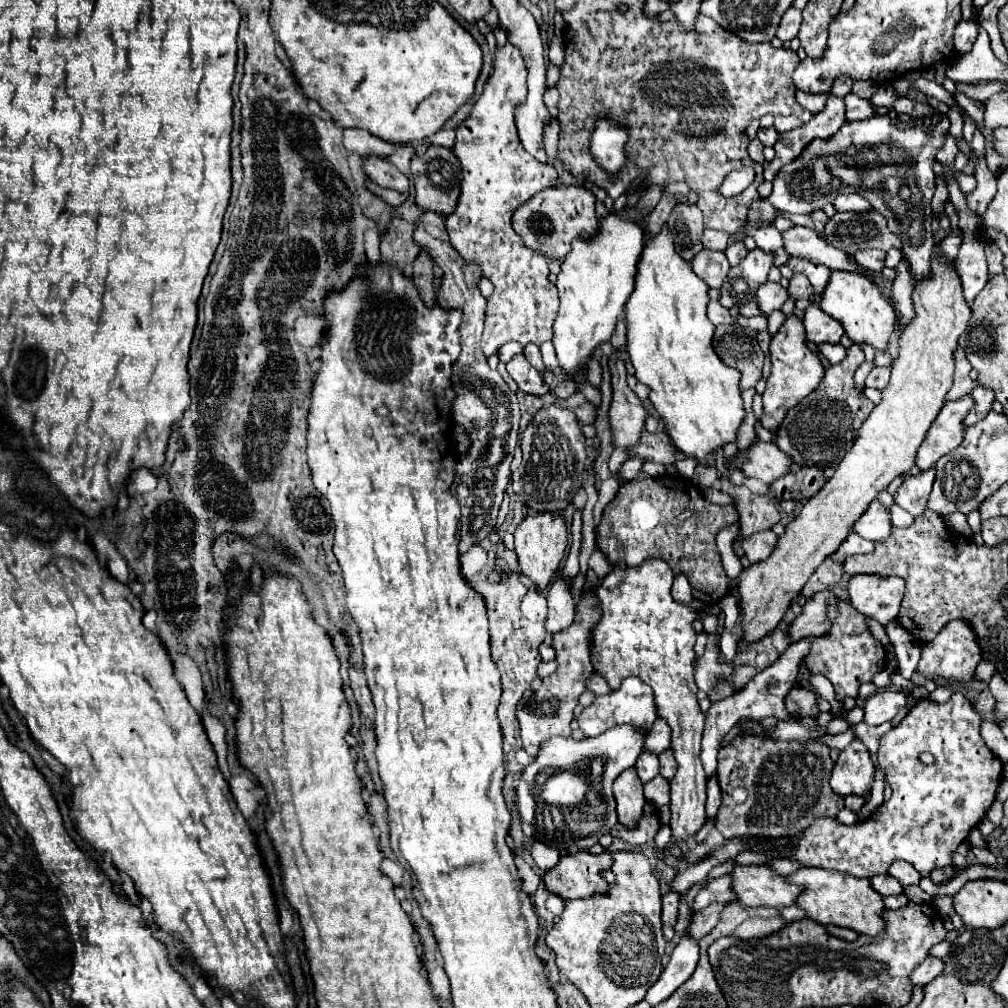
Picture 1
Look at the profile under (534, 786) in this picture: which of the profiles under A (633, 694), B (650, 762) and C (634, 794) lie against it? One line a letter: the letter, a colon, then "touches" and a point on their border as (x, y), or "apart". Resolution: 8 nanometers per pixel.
A: touches (616, 725)
B: touches (638, 757)
C: touches (612, 791)

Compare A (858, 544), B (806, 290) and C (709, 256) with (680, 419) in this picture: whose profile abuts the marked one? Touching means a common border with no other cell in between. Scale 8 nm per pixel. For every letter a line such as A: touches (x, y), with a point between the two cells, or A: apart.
A: apart
B: apart
C: touches (699, 276)

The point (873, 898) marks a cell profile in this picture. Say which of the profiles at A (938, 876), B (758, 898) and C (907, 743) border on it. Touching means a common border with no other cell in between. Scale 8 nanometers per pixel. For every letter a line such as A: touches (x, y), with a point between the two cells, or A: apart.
A: apart
B: touches (796, 884)
C: touches (837, 871)

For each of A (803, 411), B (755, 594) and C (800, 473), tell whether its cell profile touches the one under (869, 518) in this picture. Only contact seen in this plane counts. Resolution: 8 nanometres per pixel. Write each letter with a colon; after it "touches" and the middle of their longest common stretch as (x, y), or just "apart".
A: apart
B: touches (861, 514)
C: apart

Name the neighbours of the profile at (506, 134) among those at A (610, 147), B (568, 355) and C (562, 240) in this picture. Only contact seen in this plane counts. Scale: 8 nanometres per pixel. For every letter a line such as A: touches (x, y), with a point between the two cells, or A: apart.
A: apart
B: touches (557, 310)
C: touches (519, 234)

